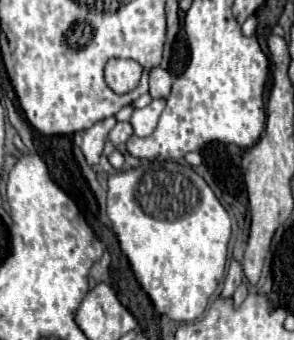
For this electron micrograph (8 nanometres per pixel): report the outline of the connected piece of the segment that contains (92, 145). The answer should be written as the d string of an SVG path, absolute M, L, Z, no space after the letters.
M108 117L108 119L104 119L104 121L98 121L98 123L92 125L90 129L78 131L78 133L74 135L76 145L82 149L86 161L88 161L90 165L96 165L96 163L98 163L98 159L100 159L100 155L102 155L102 149L104 149L104 141L106 141L110 129L114 127L114 123L116 123L116 119L114 119L114 117Z

